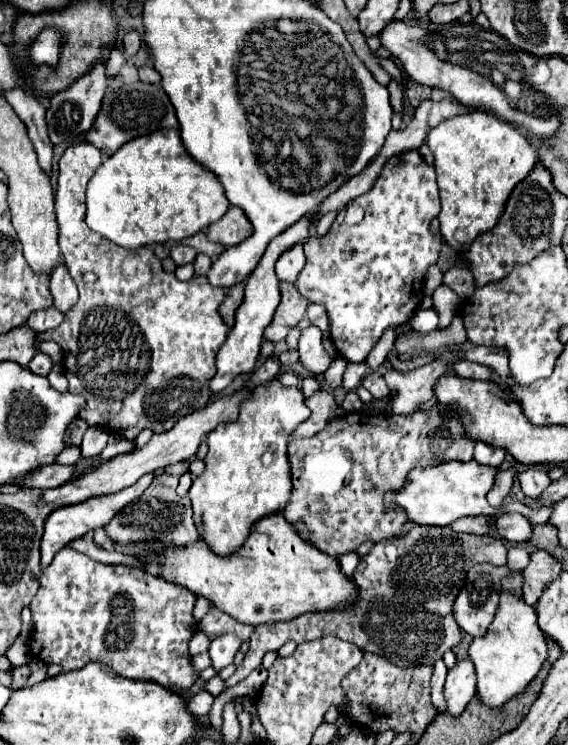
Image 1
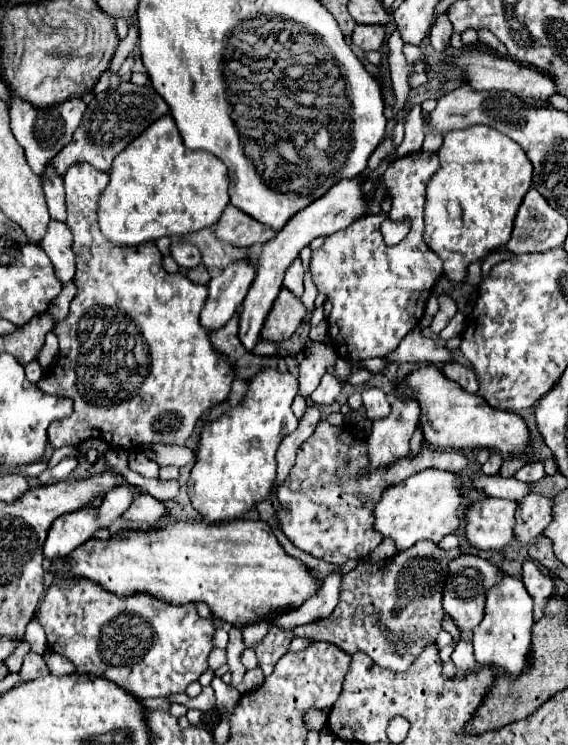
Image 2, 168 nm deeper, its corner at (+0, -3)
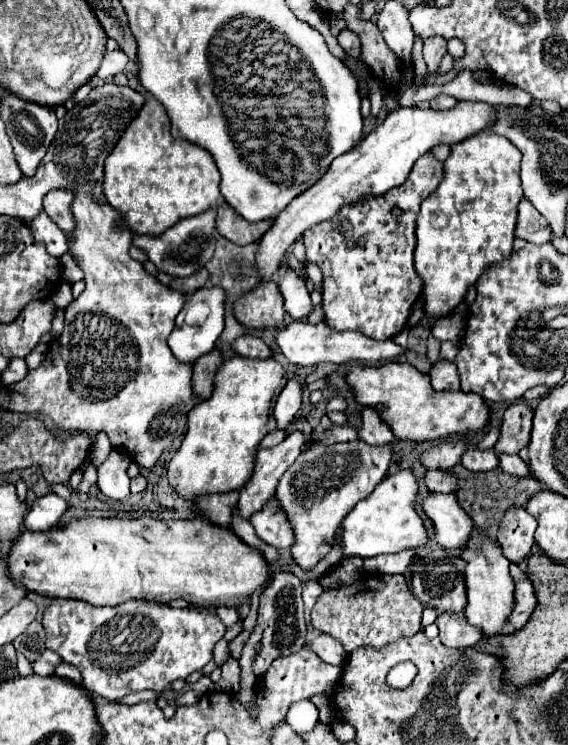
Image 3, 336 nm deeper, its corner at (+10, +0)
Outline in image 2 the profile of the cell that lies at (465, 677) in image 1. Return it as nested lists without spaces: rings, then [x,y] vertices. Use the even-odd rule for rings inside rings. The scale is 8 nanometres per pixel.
[[[463,638],[459,640],[459,644],[457,644],[451,660],[453,660],[453,664],[455,664],[459,670],[463,670],[463,672],[471,672],[471,670],[477,668],[475,658],[473,658],[473,646],[471,646],[469,640],[463,640]]]

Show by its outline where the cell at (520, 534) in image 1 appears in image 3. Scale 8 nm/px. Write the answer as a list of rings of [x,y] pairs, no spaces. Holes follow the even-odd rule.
[[[431,493],[423,501],[423,509],[435,525],[435,539],[439,545],[447,549],[465,549],[475,525],[469,513],[457,505],[457,497]]]

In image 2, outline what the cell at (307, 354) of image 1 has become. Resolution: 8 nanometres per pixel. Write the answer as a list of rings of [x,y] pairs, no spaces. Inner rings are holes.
[[[315,344],[315,352],[311,352],[311,356],[305,356],[299,364],[299,396],[309,398],[329,366],[335,364],[335,360],[335,350],[327,348],[325,344]]]

